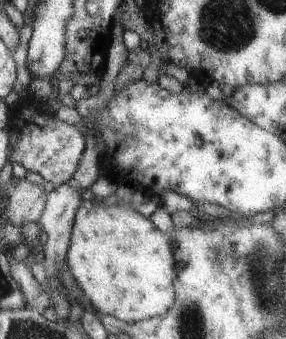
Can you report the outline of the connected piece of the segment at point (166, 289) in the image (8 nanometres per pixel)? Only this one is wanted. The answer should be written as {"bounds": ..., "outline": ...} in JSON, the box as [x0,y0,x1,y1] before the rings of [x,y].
{"bounds":[67,196,177,322],"outline":[[[87,196],[76,215],[67,265],[101,314],[141,322],[162,316],[174,306],[177,267],[173,243],[149,217],[129,206]]]}

